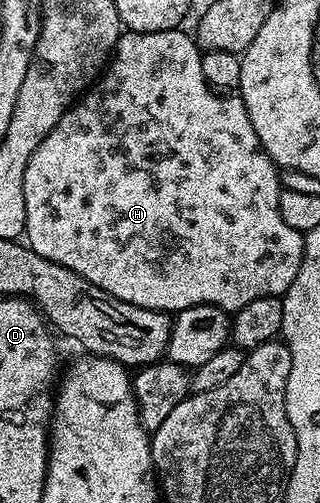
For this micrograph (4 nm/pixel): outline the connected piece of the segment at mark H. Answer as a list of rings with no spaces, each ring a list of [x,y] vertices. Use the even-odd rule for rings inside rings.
[[[184,29],[175,31],[125,30],[110,55],[110,62],[98,82],[68,108],[68,112],[50,129],[46,141],[34,149],[30,165],[26,165],[24,178],[26,189],[26,225],[24,235],[27,246],[42,257],[58,265],[66,265],[74,273],[86,277],[98,289],[118,297],[118,301],[130,301],[155,311],[175,313],[194,305],[213,303],[223,311],[235,313],[242,305],[250,305],[258,297],[283,296],[290,289],[304,256],[304,235],[298,229],[290,229],[282,221],[280,212],[280,171],[272,158],[264,152],[250,125],[250,113],[236,93],[217,93],[202,77],[202,51],[195,38]]]

